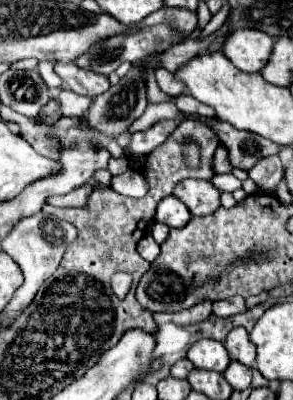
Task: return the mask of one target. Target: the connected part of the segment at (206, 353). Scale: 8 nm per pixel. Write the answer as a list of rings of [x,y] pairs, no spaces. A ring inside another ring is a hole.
[[[207,338],[195,342],[189,348],[187,358],[195,364],[195,368],[205,368],[205,370],[215,370],[215,372],[225,372],[225,368],[231,362],[225,344],[217,340],[207,340]]]

